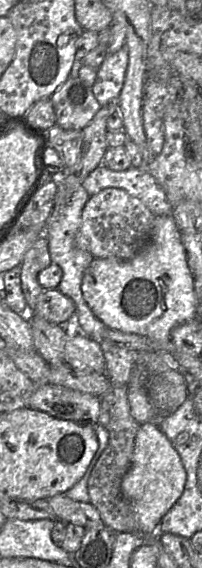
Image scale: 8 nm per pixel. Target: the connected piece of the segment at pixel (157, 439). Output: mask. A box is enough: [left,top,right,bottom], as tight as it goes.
[120,422,186,537]

